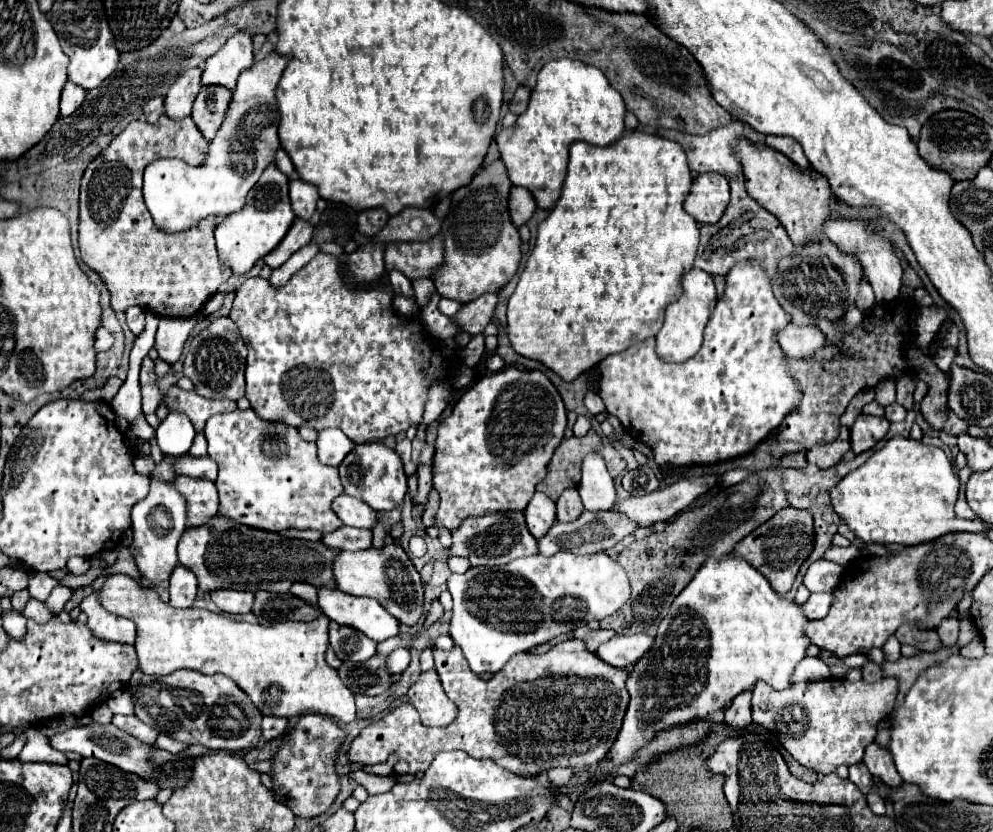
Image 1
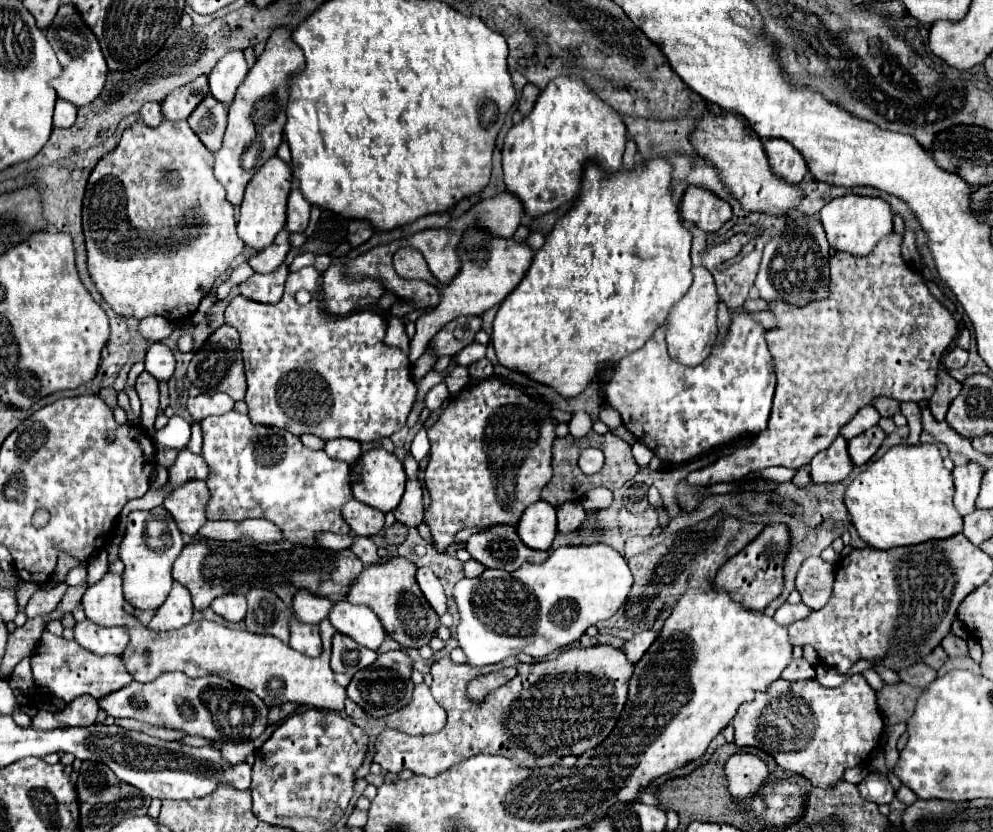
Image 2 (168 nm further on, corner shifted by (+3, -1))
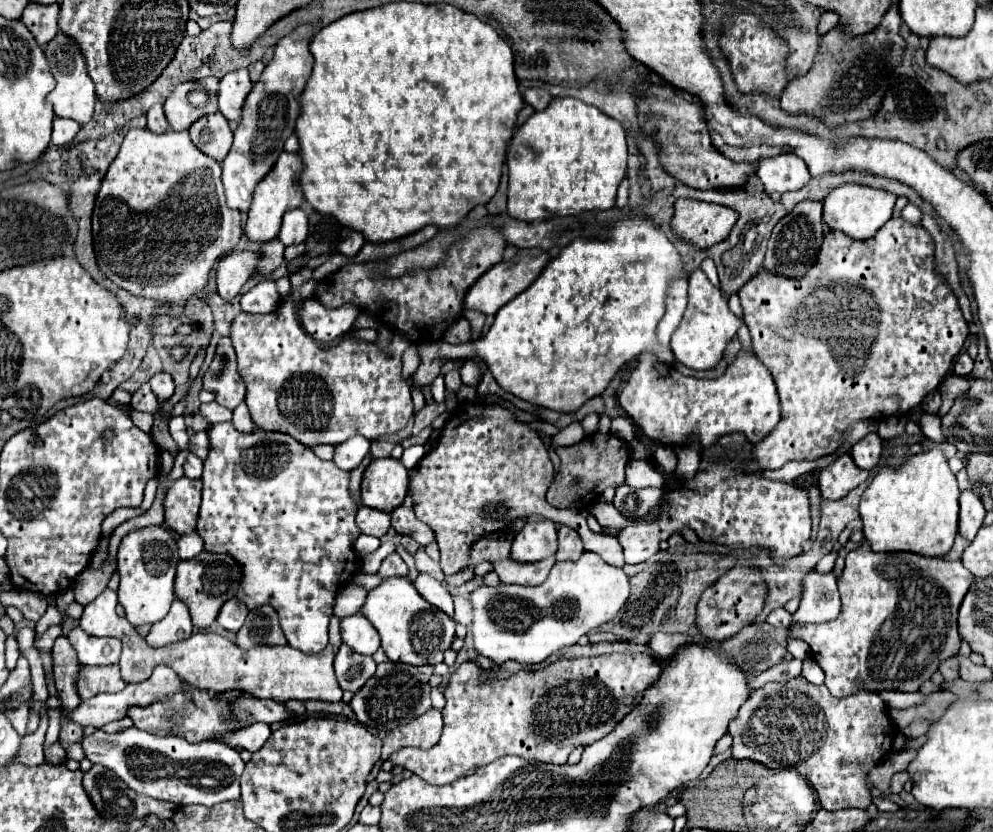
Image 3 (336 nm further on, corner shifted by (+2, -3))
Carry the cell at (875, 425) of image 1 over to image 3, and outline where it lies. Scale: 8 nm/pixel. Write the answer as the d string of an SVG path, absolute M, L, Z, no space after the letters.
M869 432L863 440L859 440L853 448L851 448L851 458L859 468L871 470L879 458L881 458L881 448L883 448L883 440L879 438L877 432Z

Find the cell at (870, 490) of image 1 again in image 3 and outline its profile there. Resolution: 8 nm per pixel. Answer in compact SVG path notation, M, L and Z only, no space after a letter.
M931 448L921 454L907 456L897 468L893 466L883 466L873 482L867 486L867 490L861 494L859 502L859 516L863 522L863 534L865 540L869 542L873 552L915 552L921 556L943 556L951 550L953 540L957 536L957 526L959 526L959 502L955 496L933 496L933 504L927 502L925 508L921 510L921 500L927 500L927 484L957 484L955 474L947 466L947 458L941 450Z

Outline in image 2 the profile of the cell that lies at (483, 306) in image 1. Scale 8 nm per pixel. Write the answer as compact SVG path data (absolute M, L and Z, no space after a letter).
M462 316L448 322L428 344L428 348L436 356L454 356L470 342L474 342L474 334L482 328L482 318L478 316Z

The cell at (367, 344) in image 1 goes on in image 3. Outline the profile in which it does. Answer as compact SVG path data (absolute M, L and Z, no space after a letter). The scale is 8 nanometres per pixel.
M307 280L291 288L291 294L283 298L279 310L263 316L241 312L231 322L231 340L237 352L239 374L247 384L245 404L249 406L253 422L261 430L285 432L305 446L337 446L355 434L361 434L367 440L375 440L379 436L399 432L401 428L405 428L407 420L413 414L409 382L401 374L401 356L409 346L413 346L413 342L409 342L409 338L401 338L401 334L395 334L395 338L391 338L389 342L389 350L385 352L375 342L367 342L351 334L329 348L321 348L303 330L297 312L303 300L315 296L315 288L317 280Z

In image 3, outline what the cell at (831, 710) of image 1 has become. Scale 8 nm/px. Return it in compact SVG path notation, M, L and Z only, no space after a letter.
M799 676L795 682L769 682L755 690L749 696L749 700L741 706L739 716L729 722L729 734L733 736L733 758L751 758L773 770L795 768L815 788L819 802L825 810L867 808L871 804L871 786L865 780L865 776L875 764L881 762L881 758L893 746L887 706L879 698L879 694L859 690L857 694L835 698L829 694L825 684L815 686L803 676Z

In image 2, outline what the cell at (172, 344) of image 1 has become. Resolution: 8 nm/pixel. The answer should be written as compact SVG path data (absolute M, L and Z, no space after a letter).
M156 342L150 346L146 354L146 372L150 372L158 382L168 382L174 374L174 354L168 350L168 346Z

